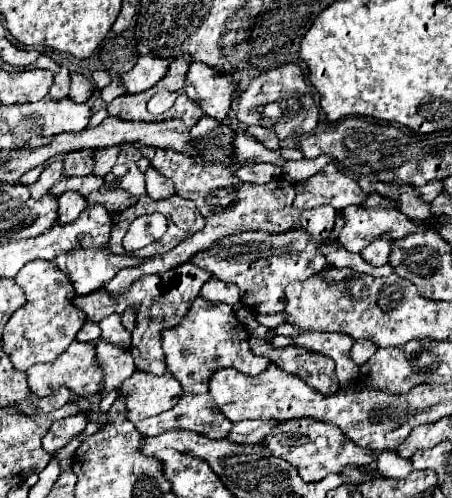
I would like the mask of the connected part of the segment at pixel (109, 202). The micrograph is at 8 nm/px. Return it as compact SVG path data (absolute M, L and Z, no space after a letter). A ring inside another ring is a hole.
M107 174L105 176L105 188L99 188L97 192L91 192L87 196L87 206L95 206L101 204L107 208L107 212L113 216L115 212L123 212L129 206L135 206L137 200L129 200L129 196L125 196L125 192L121 192L121 188L117 188L117 176Z

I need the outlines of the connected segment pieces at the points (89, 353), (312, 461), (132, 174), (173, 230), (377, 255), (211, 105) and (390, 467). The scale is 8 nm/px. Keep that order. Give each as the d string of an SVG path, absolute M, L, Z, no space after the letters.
M73 342L57 360L53 360L49 364L35 364L33 368L29 368L27 376L29 376L31 392L39 398L49 396L53 390L57 390L61 386L69 388L75 396L81 396L81 398L91 398L91 396L99 394L103 388L101 368L99 368L97 356L95 356L95 346L93 344L81 344L81 342Z
M287 420L281 422L265 440L263 444L279 458L287 460L291 466L295 466L305 482L319 482L327 474L341 474L345 466L363 468L375 460L375 452L369 452L355 442L351 442L337 426L317 422L317 420Z
M127 160L127 168L129 172L123 178L119 178L119 186L129 194L133 194L135 198L141 198L145 194L145 176L133 160Z
M147 196L147 202L153 204L153 212L161 212L161 214L167 216L169 228L163 234L163 238L159 238L157 242L153 242L147 248L137 252L141 258L151 258L151 256L157 256L157 254L165 254L165 252L173 250L179 242L189 238L191 234L205 228L205 220L203 220L201 212L197 210L197 206L191 200L171 196L169 200L155 202Z
M377 238L361 252L361 256L365 262L369 262L373 266L383 266L389 260L389 250L391 250L391 240Z
M193 62L187 74L185 92L195 100L203 112L211 118L223 120L231 110L231 102L237 94L235 78L227 72L219 72L207 64Z
M383 450L377 456L377 468L387 478L405 478L413 472L413 466L405 458L397 458L395 450Z

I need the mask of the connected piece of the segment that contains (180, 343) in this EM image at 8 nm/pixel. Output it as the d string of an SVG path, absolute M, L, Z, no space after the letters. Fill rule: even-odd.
M201 296L193 302L179 326L163 330L163 352L167 358L169 372L181 382L185 394L181 396L175 408L155 418L141 420L141 424L137 424L135 428L143 436L157 436L171 428L183 428L209 438L227 438L227 432L231 432L233 424L231 420L225 420L221 412L217 412L217 404L213 404L213 398L209 396L209 376L217 368L237 368L247 376L259 376L261 372L265 372L265 368L271 366L269 358L255 356L251 352L249 332L237 320L233 308L221 302L207 302Z

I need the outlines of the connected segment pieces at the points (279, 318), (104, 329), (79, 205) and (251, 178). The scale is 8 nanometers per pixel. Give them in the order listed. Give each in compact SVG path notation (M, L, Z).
M281 312L281 314L267 314L265 318L261 318L261 314L257 314L255 318L257 318L257 322L259 322L259 324L263 324L263 326L267 326L267 328L275 328L275 326L279 326L279 324L287 322L283 312Z
M111 314L107 318L103 318L99 322L101 328L101 338L119 346L119 348L129 348L131 344L131 332L125 330L125 326L121 324L121 316L119 314Z
M65 192L59 198L59 220L57 224L69 224L85 210L85 198L77 192Z
M245 164L245 166L235 166L235 174L243 182L265 184L265 182L271 182L273 178L279 178L281 168L275 164Z

